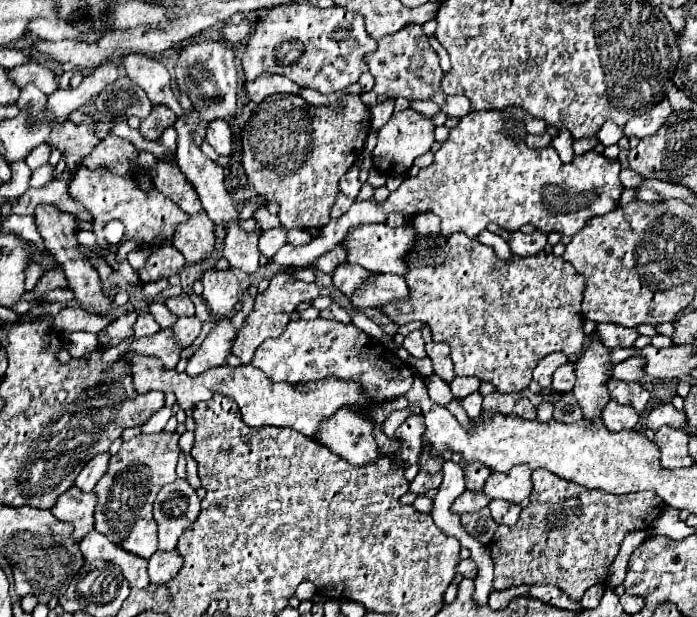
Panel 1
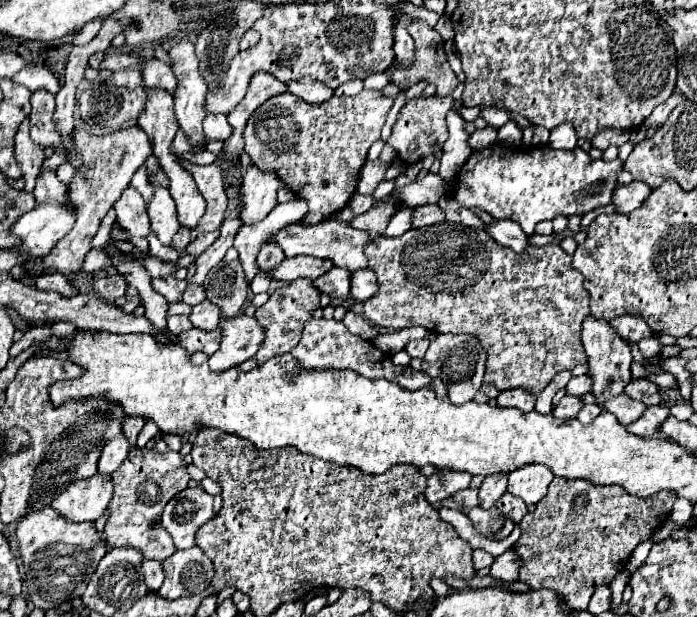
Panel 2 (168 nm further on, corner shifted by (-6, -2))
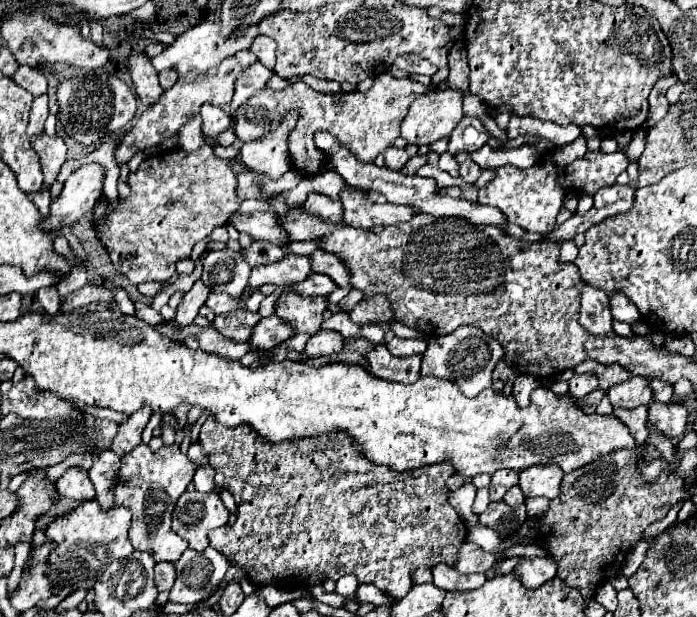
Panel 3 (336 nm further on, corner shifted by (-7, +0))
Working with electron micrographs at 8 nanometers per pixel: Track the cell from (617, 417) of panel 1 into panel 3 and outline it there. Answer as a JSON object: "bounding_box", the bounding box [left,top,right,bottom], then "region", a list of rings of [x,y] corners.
{"bounding_box":[607,377,653,409],"region":[[[629,377],[627,381],[613,385],[607,395],[613,407],[623,409],[635,409],[639,405],[649,405],[653,401],[653,393],[645,377]]]}

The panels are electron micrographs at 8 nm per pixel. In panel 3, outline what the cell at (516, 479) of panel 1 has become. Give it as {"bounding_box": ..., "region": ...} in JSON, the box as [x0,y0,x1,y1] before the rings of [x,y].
{"bounding_box":[519,465,563,499],"region":[[[535,465],[525,471],[521,471],[519,487],[523,495],[529,497],[547,497],[555,499],[561,489],[561,479],[563,479],[563,469],[559,465]]]}

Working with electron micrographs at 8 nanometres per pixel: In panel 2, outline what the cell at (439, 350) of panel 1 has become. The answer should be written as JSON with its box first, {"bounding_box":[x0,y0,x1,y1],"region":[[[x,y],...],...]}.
{"bounding_box":[422,333,486,405],"region":[[[430,333],[430,347],[426,351],[426,357],[422,359],[422,369],[426,375],[442,379],[448,385],[448,399],[454,405],[462,405],[472,401],[472,397],[478,393],[482,385],[482,375],[486,369],[486,353],[474,335]]]}

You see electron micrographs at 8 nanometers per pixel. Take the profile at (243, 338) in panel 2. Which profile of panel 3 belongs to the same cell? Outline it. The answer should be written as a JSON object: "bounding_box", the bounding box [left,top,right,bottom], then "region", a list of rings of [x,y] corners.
{"bounding_box":[249,315,295,349],"region":[[[271,315],[267,319],[261,319],[259,325],[255,325],[255,331],[249,341],[251,345],[261,349],[273,349],[291,337],[295,337],[295,329],[291,329],[287,321],[281,321],[281,317]]]}

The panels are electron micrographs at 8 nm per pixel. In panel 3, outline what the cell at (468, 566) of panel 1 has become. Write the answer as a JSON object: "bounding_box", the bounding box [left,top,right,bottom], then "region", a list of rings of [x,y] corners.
{"bounding_box":[515,555,557,589],"region":[[[549,555],[533,557],[533,559],[525,559],[521,565],[517,565],[515,575],[521,577],[521,581],[527,589],[535,589],[557,575],[557,565],[555,565],[555,559]]]}

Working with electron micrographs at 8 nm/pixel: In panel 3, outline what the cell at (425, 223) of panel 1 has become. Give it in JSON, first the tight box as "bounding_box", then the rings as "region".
{"bounding_box":[339,189,415,229],"region":[[[345,189],[339,193],[339,199],[343,203],[343,221],[351,227],[363,229],[371,229],[373,225],[391,227],[415,217],[415,213],[403,205],[371,203],[367,199],[367,191],[363,189],[361,191]]]}

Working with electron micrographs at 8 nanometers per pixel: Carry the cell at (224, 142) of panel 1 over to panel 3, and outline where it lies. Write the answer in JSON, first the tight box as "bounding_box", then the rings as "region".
{"bounding_box":[201,105,231,137],"region":[[[201,105],[201,131],[209,137],[217,137],[219,133],[227,131],[231,127],[231,117],[221,109],[221,107],[215,107],[215,105]]]}

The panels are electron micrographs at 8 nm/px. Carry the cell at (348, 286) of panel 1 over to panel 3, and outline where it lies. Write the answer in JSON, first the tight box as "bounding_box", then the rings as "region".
{"bounding_box":[287,273,337,297],"region":[[[311,273],[311,277],[307,277],[305,281],[299,281],[299,285],[289,285],[287,291],[299,293],[303,297],[313,297],[313,295],[331,295],[337,289],[335,281],[331,281],[331,277],[321,275],[321,273]]]}

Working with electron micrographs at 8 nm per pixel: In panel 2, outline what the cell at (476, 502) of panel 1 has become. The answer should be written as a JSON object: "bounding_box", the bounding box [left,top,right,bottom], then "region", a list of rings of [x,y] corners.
{"bounding_box":[478,473,506,509],"region":[[[504,473],[488,475],[488,477],[484,477],[484,481],[480,485],[478,505],[484,509],[490,509],[490,507],[494,507],[498,497],[502,497],[502,493],[506,493],[506,475]]]}

